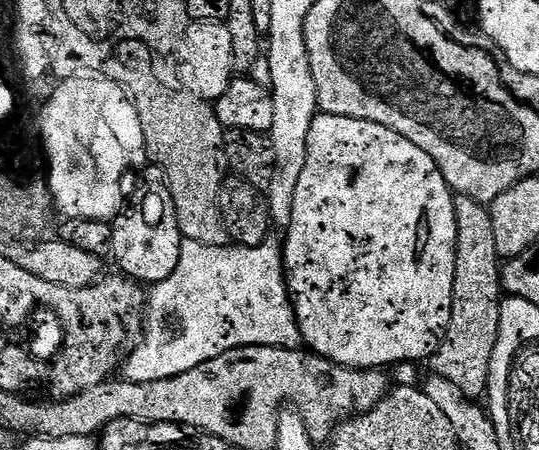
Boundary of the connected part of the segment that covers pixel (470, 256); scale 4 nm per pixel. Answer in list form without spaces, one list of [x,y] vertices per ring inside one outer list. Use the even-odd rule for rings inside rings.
[[[455,196],[457,218],[457,254],[453,278],[453,310],[449,326],[434,356],[429,361],[430,371],[453,382],[462,396],[478,401],[486,397],[489,382],[489,362],[501,322],[499,305],[505,293],[502,286],[501,261],[497,241],[493,238],[493,218],[490,207],[478,204],[468,196]]]

